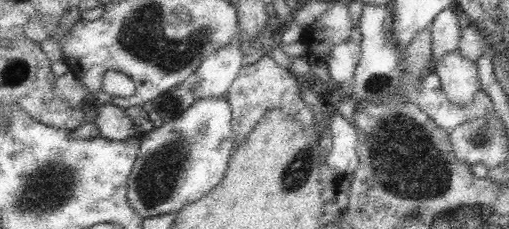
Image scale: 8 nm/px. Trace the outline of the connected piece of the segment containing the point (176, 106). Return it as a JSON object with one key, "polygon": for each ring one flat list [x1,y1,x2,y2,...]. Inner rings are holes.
{"polygon":[[185,81,153,99,152,104,155,106,155,112,159,114,157,117,169,121,185,112,196,99,191,83]]}

